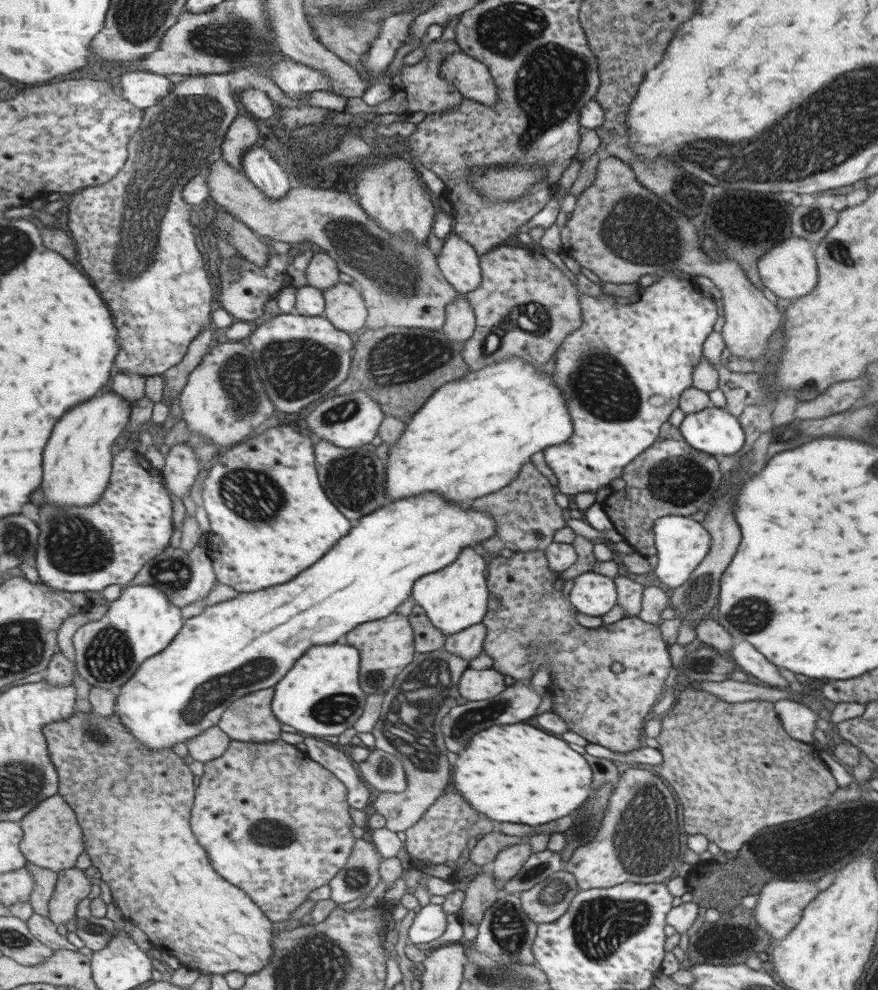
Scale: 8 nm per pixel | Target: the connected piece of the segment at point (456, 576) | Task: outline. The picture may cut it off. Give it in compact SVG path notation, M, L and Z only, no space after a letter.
M467 547L458 554L457 560L445 568L419 577L414 584L412 600L422 607L431 624L444 635L458 633L468 626L481 623L486 616L487 589L485 586L485 560L475 554L473 547Z

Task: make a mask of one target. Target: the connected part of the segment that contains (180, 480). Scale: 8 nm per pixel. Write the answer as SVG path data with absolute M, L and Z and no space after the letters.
M187 442L172 446L165 456L166 464L162 469L166 487L178 497L189 495L191 486L197 480L197 474L203 462L199 461L193 447Z

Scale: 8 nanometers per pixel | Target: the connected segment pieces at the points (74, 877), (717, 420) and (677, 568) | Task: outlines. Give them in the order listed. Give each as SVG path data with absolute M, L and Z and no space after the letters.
M76 866L57 872L57 886L49 902L49 916L55 925L65 925L77 914L78 902L90 894L91 882Z
M709 406L703 410L686 414L679 423L678 430L682 433L685 442L691 445L695 450L703 451L705 454L715 456L715 454L723 454L723 456L733 455L745 445L745 432L740 427L739 421L724 408Z
M675 514L656 519L651 531L654 534L654 547L656 548L653 559L653 574L667 588L677 588L684 584L691 571L697 568L697 565L707 554L710 545L709 533L703 530L701 523L692 520L688 516Z

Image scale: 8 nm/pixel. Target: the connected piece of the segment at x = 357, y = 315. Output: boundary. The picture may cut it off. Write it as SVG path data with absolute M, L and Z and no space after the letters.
M337 283L325 289L326 317L341 330L359 333L364 329L366 308L354 284Z

